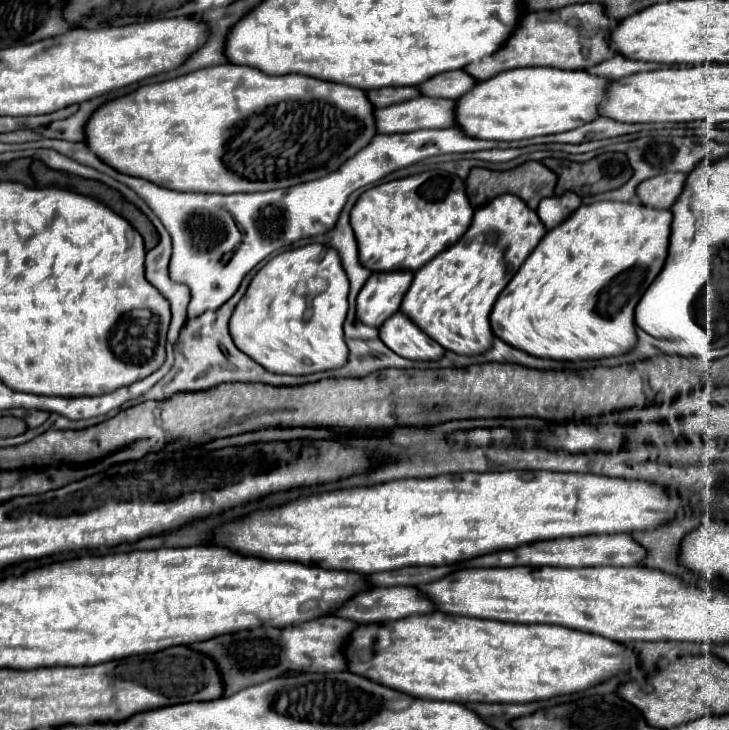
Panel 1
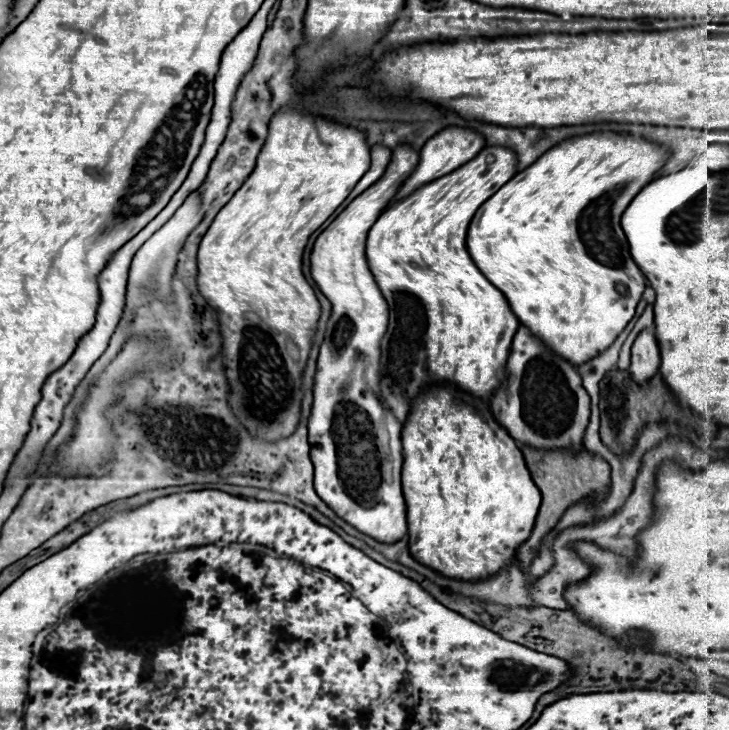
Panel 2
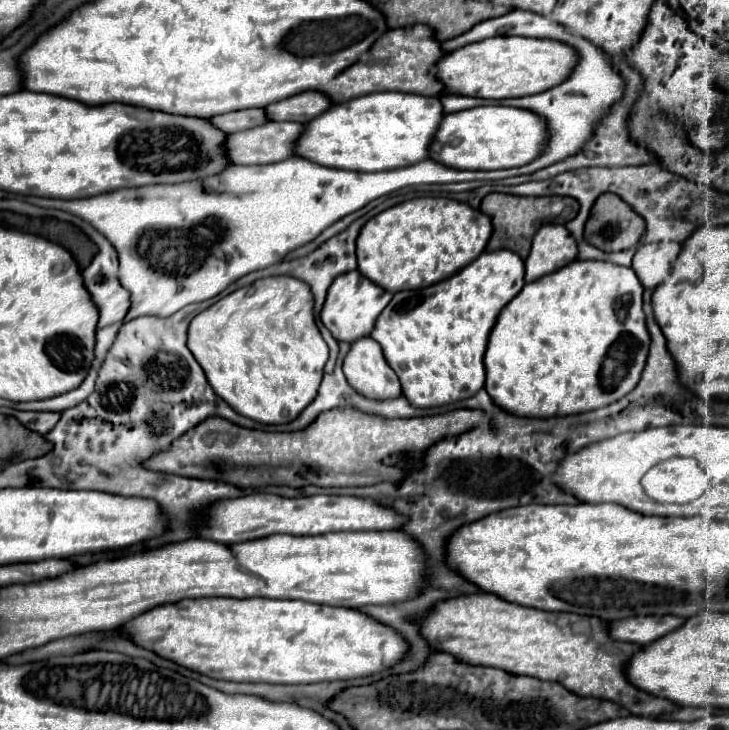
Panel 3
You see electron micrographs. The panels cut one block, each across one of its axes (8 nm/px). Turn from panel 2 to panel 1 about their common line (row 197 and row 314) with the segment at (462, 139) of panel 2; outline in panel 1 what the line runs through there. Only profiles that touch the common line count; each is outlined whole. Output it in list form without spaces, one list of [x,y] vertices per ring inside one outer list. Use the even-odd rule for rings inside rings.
[[[400,312],[390,316],[380,326],[380,340],[396,354],[410,360],[440,360],[446,352],[438,346],[438,342],[430,340],[424,330],[418,330],[406,314]]]

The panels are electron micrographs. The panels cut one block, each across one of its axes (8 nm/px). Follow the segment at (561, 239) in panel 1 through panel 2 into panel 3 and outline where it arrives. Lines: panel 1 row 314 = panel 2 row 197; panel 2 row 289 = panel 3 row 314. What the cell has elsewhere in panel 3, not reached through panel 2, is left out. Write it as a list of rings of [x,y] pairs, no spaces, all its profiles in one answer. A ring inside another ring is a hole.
[[[574,260],[566,266],[562,266],[562,270],[556,270],[552,274],[546,274],[530,284],[526,284],[506,306],[504,310],[500,310],[496,324],[490,332],[490,340],[488,340],[488,350],[486,350],[486,382],[484,388],[486,392],[492,396],[492,400],[508,410],[514,412],[518,416],[530,416],[530,418],[550,418],[550,416],[566,416],[566,414],[580,414],[580,412],[588,412],[594,408],[602,408],[608,406],[616,400],[620,400],[622,396],[626,396],[630,390],[636,388],[640,374],[644,370],[646,364],[646,356],[648,356],[648,346],[650,346],[650,334],[646,330],[644,324],[644,310],[642,310],[642,284],[638,282],[638,276],[634,274],[632,268],[626,266],[618,266],[612,262],[602,262],[602,260]]]

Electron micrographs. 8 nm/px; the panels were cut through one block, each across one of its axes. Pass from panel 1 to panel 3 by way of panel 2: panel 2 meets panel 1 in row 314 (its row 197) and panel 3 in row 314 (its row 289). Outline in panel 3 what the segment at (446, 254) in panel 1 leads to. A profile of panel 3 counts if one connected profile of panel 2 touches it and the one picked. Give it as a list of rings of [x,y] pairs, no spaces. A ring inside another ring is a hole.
[[[512,250],[482,252],[474,262],[464,266],[464,270],[454,276],[432,284],[424,292],[396,292],[390,306],[382,310],[378,322],[374,324],[372,338],[382,346],[384,358],[390,368],[398,374],[402,384],[402,394],[416,408],[434,408],[450,402],[458,402],[474,396],[484,386],[484,352],[488,344],[488,334],[496,322],[498,312],[506,302],[510,302],[526,284],[524,262]]]

